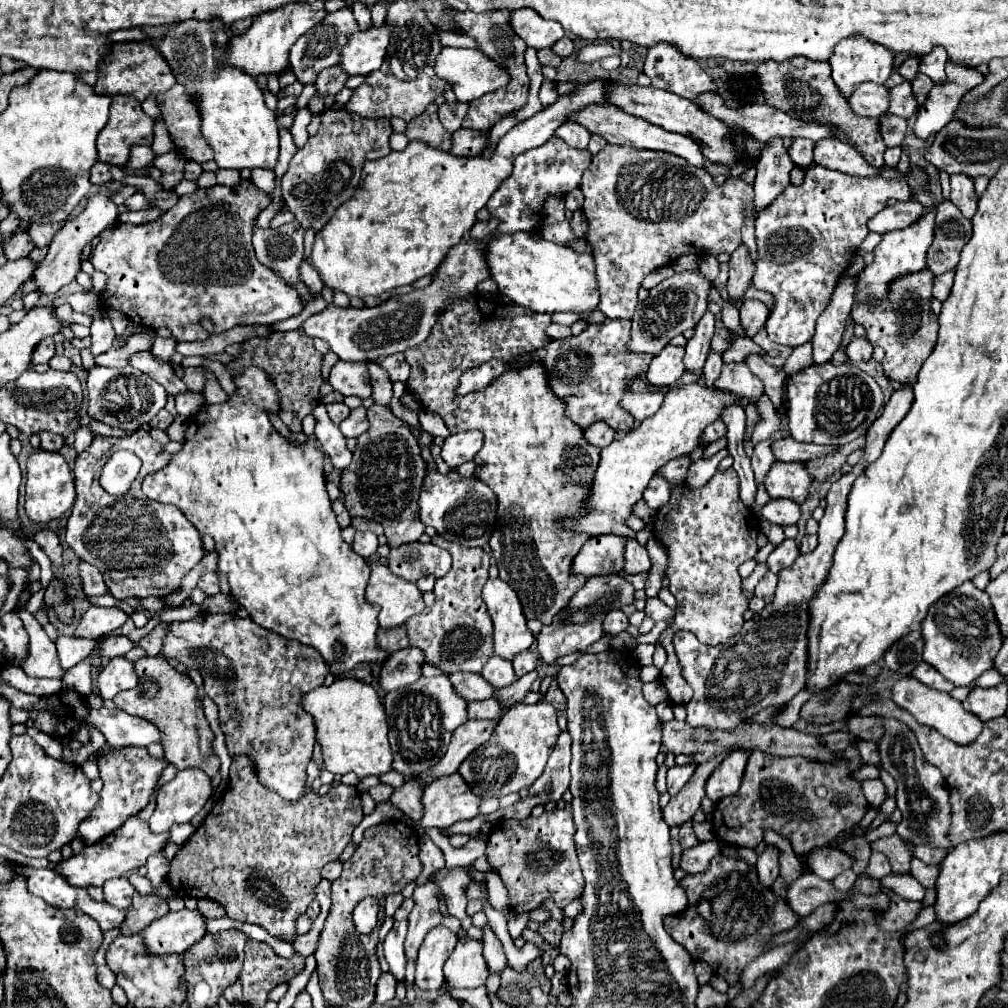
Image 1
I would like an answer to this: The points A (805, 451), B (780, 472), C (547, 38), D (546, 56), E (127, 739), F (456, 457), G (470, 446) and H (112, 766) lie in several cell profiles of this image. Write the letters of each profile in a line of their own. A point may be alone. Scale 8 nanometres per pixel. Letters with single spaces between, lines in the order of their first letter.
A
B
C
D
E
F G
H

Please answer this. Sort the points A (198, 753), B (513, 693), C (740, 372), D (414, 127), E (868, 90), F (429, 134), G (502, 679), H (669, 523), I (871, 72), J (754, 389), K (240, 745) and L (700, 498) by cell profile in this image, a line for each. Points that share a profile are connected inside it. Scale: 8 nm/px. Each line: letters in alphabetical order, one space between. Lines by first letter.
A
B
C J
D F
E
G
H L
I
K

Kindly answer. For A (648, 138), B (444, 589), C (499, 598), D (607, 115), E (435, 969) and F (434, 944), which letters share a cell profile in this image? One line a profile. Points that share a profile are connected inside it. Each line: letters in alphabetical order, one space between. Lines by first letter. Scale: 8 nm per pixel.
A D
B
C
E F

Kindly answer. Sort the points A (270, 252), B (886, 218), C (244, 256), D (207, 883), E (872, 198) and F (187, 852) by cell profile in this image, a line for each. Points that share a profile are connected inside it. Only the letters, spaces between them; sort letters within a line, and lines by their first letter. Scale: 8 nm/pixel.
A
B
C
D F
E

